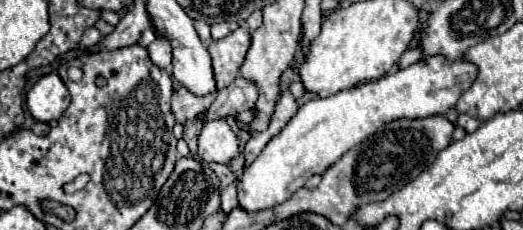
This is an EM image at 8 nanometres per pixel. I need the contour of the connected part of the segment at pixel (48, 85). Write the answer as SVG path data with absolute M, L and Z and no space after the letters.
M58 74L40 78L26 96L26 106L38 122L58 120L70 106L70 94Z

